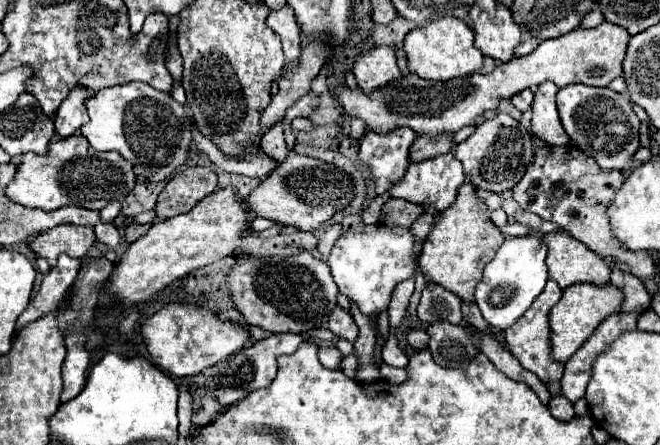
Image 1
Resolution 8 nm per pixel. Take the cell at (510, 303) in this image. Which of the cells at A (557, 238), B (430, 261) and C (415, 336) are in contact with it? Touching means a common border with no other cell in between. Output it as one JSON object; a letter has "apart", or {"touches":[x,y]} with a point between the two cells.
{"A":{"touches":[545,256]},"B":{"touches":[486,268]},"C":"apart"}

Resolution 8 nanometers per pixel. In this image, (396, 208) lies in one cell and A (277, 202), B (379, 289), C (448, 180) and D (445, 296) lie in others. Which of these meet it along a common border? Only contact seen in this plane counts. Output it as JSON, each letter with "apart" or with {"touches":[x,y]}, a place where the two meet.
{"A":"apart","B":{"touches":[395,226]},"C":{"touches":[411,202]},"D":"apart"}

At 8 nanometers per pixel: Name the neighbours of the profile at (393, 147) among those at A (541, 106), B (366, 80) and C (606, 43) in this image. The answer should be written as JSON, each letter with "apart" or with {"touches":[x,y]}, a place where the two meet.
{"A":"apart","B":"apart","C":{"touches":[393,130]}}

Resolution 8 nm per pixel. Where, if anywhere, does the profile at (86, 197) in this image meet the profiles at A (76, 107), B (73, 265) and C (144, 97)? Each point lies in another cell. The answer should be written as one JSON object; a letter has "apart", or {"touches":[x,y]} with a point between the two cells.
{"A":{"touches":[66,137]},"B":"apart","C":{"touches":[110,150]}}

